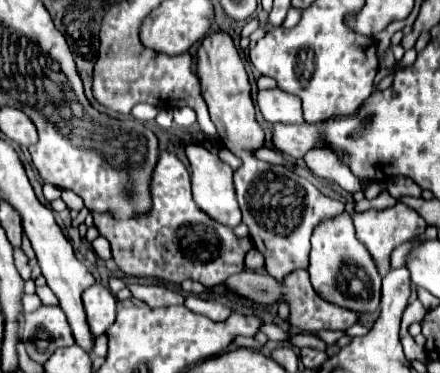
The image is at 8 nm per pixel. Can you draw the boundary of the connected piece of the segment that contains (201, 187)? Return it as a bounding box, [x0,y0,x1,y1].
[186,145,242,229]

